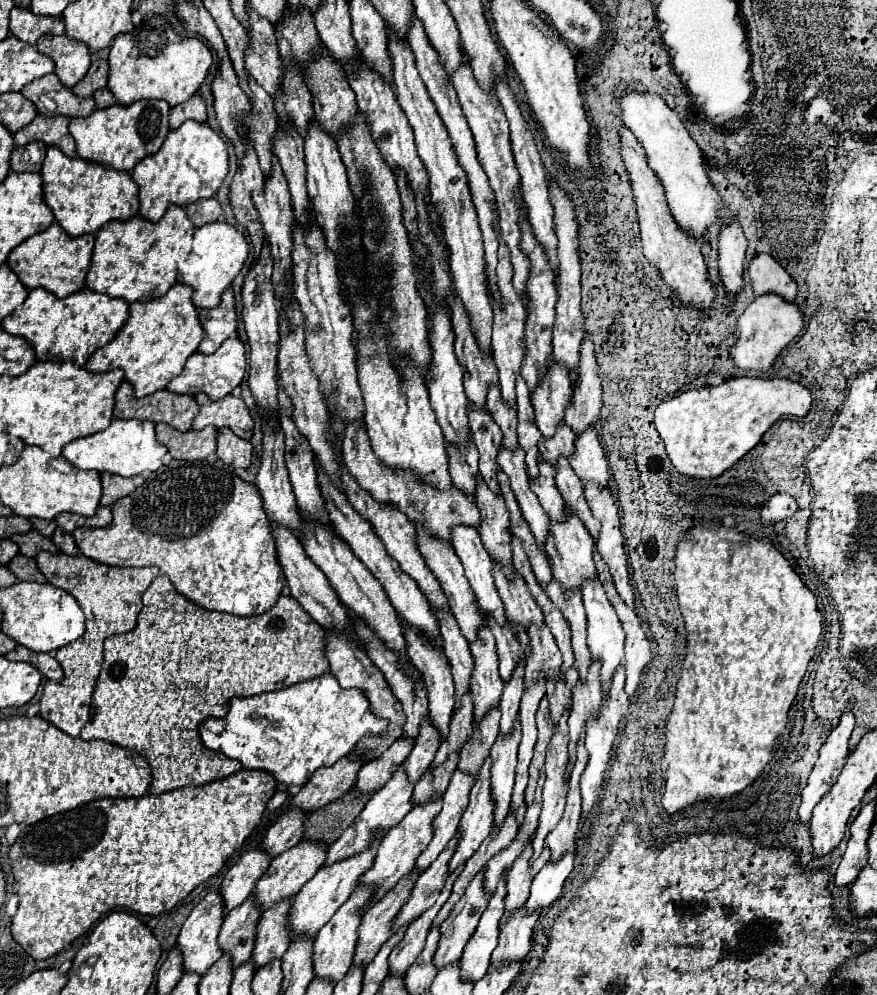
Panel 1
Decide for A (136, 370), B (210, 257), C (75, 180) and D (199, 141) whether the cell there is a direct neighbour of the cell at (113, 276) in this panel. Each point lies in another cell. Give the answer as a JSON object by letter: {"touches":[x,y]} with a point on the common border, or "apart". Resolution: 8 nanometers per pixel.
{"A":{"touches":[153,298]},"B":{"touches":[187,255]},"C":{"touches":[117,220]},"D":{"touches":[163,214]}}

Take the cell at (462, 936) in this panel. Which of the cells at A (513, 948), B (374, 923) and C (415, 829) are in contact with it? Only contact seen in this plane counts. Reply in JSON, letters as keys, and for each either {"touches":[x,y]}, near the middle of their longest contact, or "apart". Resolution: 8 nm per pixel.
{"A":"apart","B":"apart","C":"apart"}

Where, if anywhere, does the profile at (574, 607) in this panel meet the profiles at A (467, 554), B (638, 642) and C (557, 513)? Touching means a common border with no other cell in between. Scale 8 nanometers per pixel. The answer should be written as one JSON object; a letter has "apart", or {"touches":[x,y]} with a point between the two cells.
{"A":"apart","B":"apart","C":"apart"}

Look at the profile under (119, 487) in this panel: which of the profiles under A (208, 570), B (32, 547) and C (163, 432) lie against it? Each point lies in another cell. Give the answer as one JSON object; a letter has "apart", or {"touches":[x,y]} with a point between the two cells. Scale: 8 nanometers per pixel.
{"A":{"touches":[130,492]},"B":"apart","C":"apart"}

